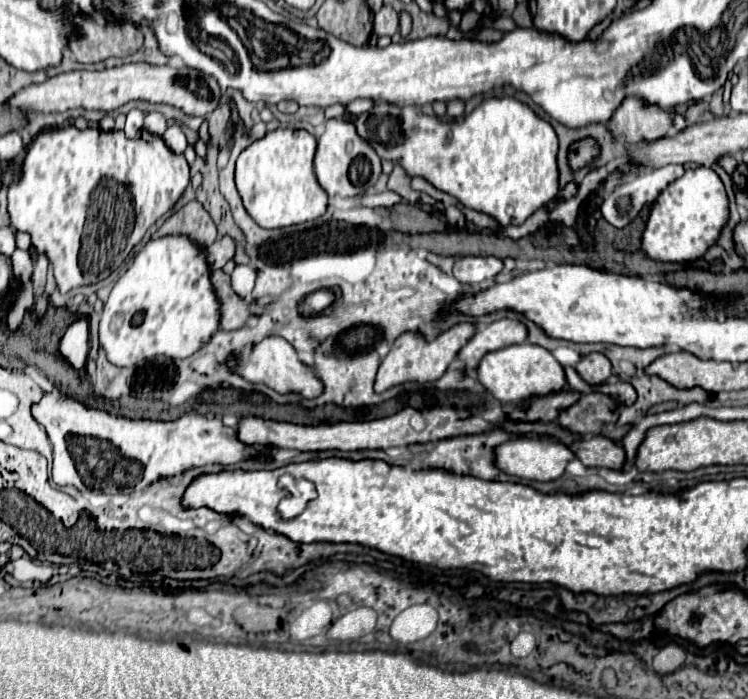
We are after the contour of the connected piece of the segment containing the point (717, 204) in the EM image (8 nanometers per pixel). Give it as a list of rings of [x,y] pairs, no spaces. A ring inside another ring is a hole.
[[[711,168],[687,170],[681,178],[671,182],[653,202],[647,228],[643,232],[641,250],[663,262],[693,262],[717,240],[721,226],[729,216],[729,200],[723,182]]]

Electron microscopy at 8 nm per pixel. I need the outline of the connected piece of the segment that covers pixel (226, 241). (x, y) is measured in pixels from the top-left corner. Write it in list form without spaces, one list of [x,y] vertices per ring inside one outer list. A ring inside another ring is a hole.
[[[223,236],[219,240],[215,240],[211,246],[207,246],[207,262],[213,270],[223,268],[223,264],[227,260],[231,260],[235,256],[235,240],[231,236]]]

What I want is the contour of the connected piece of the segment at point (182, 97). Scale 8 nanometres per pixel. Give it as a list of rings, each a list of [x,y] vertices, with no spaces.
[[[123,64],[117,68],[105,68],[101,72],[89,72],[89,70],[77,70],[77,72],[67,72],[67,74],[59,74],[53,78],[47,78],[43,84],[33,84],[23,88],[21,92],[17,92],[11,100],[9,106],[11,108],[19,108],[19,110],[33,110],[33,112],[65,112],[71,108],[85,108],[85,110],[103,110],[103,112],[111,112],[117,110],[119,106],[131,102],[131,100],[145,100],[151,104],[169,104],[175,106],[179,110],[183,110],[189,116],[207,116],[209,112],[213,112],[215,108],[219,108],[219,84],[213,82],[213,86],[209,84],[209,80],[195,72],[195,70],[185,70],[185,68],[175,68],[175,66],[153,66],[153,64]]]

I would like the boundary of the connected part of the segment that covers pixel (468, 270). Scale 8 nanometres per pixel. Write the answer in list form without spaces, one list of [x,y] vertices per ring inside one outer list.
[[[461,256],[453,266],[453,276],[465,284],[483,284],[503,272],[501,258],[495,256]]]

